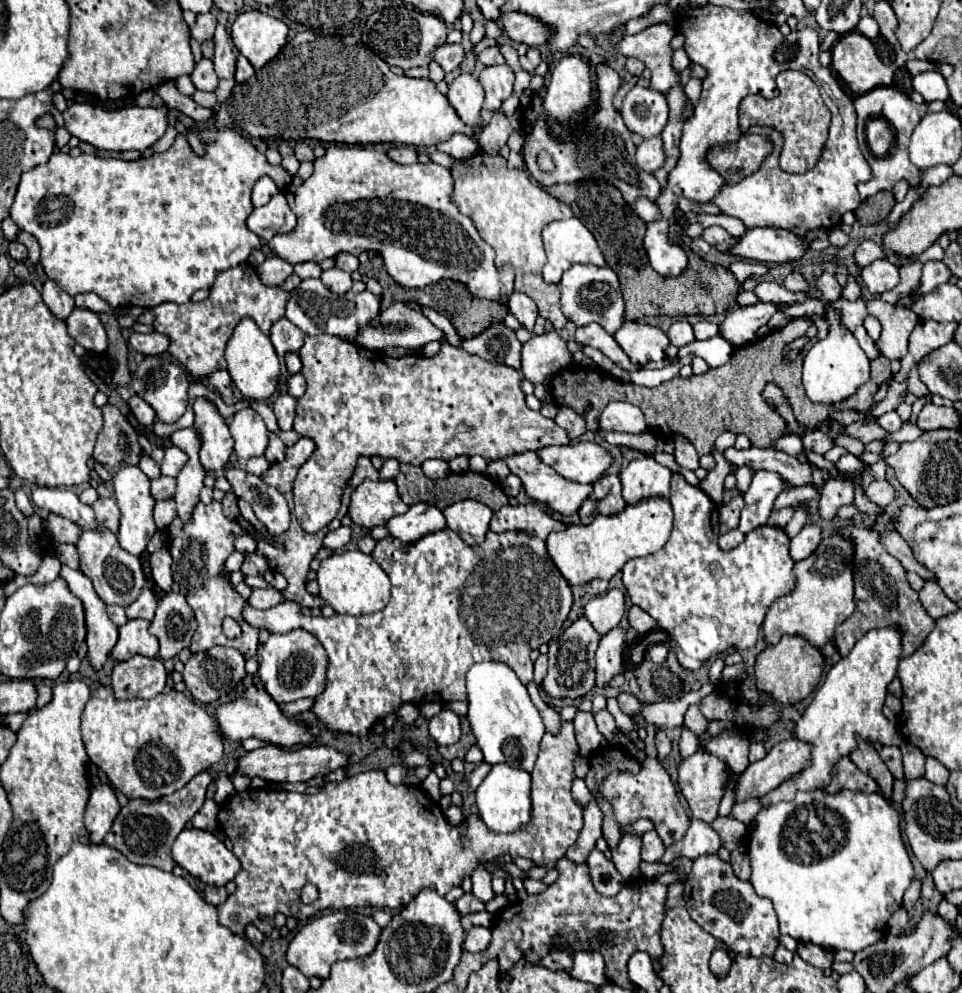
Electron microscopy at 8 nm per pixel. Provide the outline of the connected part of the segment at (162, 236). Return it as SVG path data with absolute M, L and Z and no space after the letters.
M201 129L201 131L197 131L197 135L201 137L201 141L205 145L205 151L207 151L205 157L197 157L193 153L193 149L189 147L187 139L183 135L177 135L175 143L165 153L153 153L147 159L141 157L137 161L121 161L121 159L115 159L115 157L103 159L103 157L97 157L97 155L85 155L85 153L79 155L79 157L71 157L69 153L57 151L57 153L51 155L49 163L37 165L31 171L23 173L21 181L19 181L15 201L11 205L11 219L23 231L37 237L37 241L41 245L41 265L43 265L45 275L53 281L59 281L59 285L63 285L63 289L71 295L91 291L91 293L97 293L101 299L105 299L113 307L133 307L133 305L155 307L155 305L165 303L165 301L187 303L197 289L209 289L215 283L215 277L217 277L219 271L235 267L239 263L245 263L255 249L261 249L261 239L247 229L247 217L253 211L251 189L253 189L253 185L259 177L269 175L277 183L279 191L285 191L291 185L291 175L283 167L269 165L265 155L259 153L255 149L255 145L235 129L223 129L223 131L219 131L219 129Z

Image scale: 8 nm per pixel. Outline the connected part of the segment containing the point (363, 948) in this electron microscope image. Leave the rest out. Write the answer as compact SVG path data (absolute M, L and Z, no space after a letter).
M353 909L345 911L333 911L329 915L321 915L311 919L307 925L303 925L295 937L291 939L287 947L287 963L297 967L305 977L329 977L329 969L335 961L343 959L355 959L355 957L365 957L369 955L377 941L379 941L381 927L367 915L357 913Z

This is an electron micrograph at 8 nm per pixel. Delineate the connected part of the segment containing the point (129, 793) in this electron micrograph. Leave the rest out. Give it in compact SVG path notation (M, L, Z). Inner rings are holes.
M101 685L91 693L89 703L83 711L83 743L89 761L95 763L111 781L111 785L123 793L127 799L147 799L155 801L159 797L171 795L185 787L197 773L209 769L223 757L223 739L217 721L197 707L189 697L179 691L159 693L153 699L129 699L121 701L113 695L111 685ZM141 753L141 775L137 767L137 755Z

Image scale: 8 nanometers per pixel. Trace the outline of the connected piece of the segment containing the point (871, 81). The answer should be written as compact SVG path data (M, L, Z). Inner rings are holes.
M857 31L841 35L835 41L831 59L835 71L853 93L867 93L875 87L891 85L893 73L897 71L895 61L885 65L873 51L873 43Z

